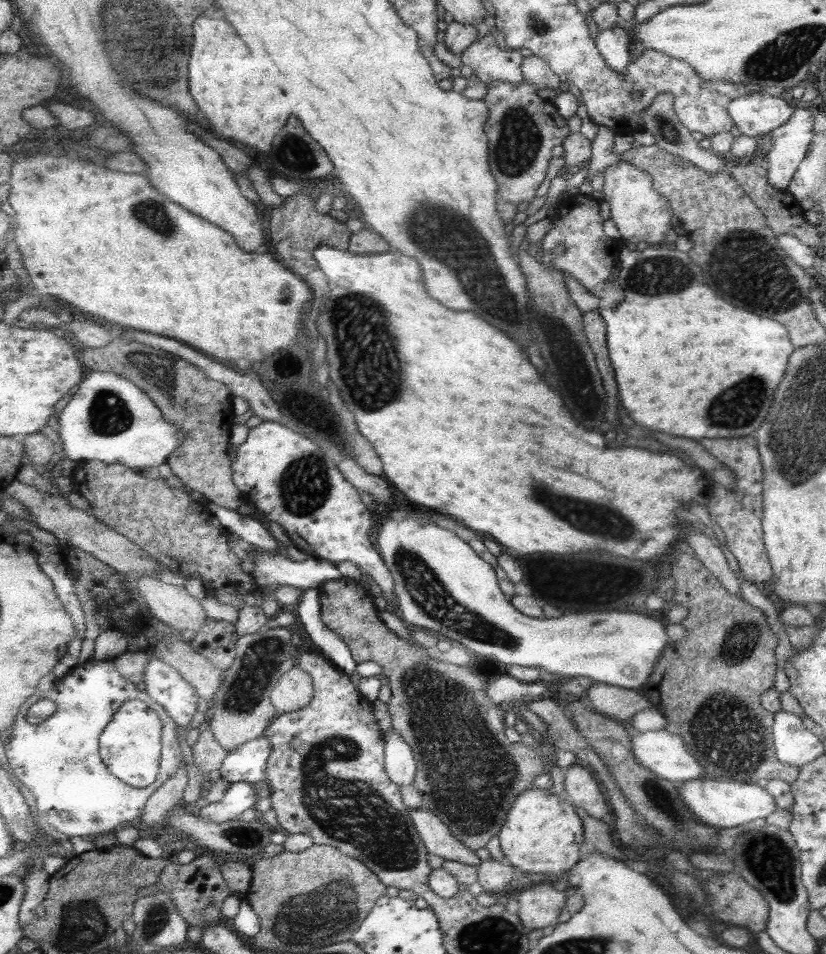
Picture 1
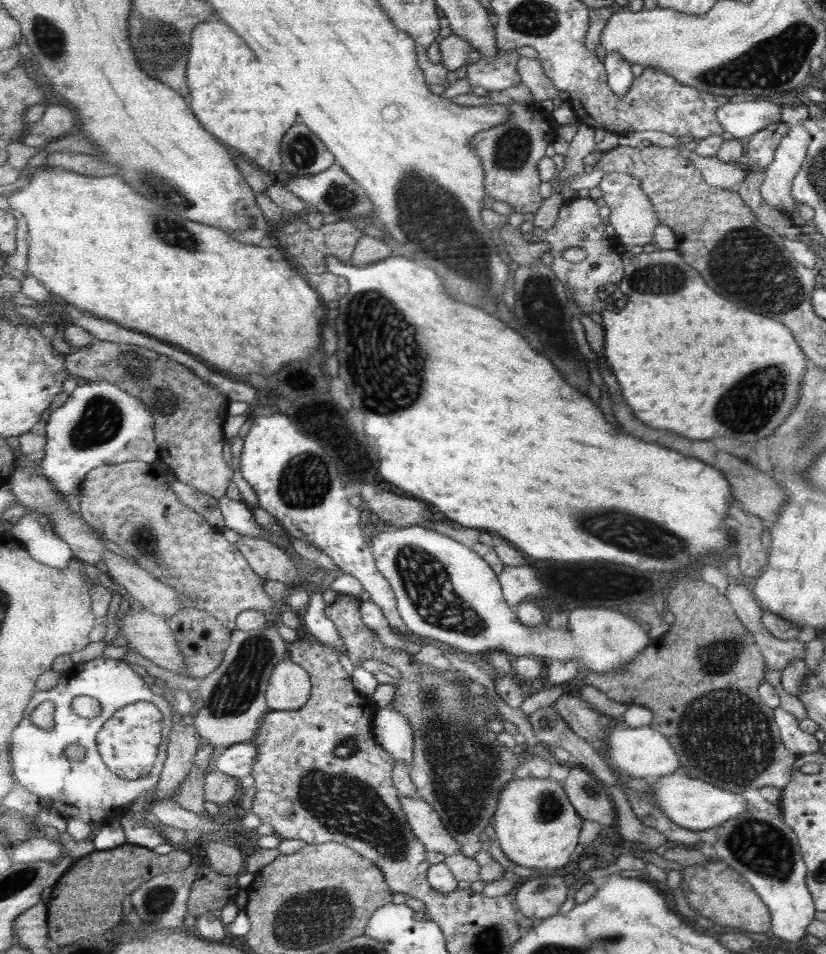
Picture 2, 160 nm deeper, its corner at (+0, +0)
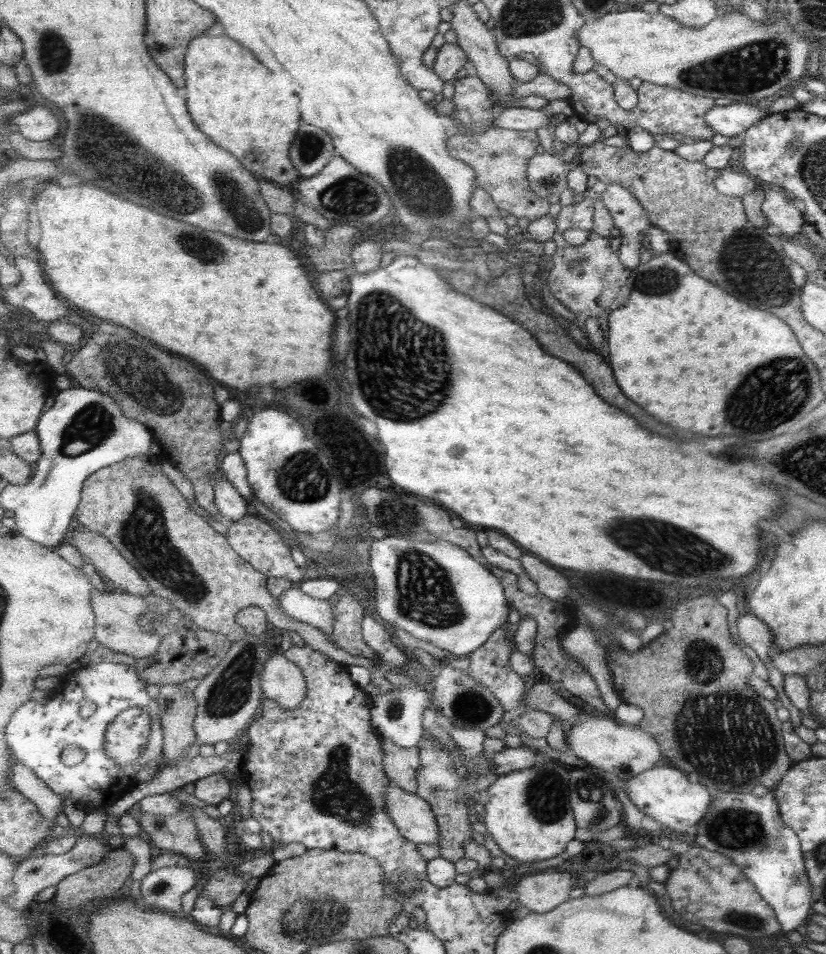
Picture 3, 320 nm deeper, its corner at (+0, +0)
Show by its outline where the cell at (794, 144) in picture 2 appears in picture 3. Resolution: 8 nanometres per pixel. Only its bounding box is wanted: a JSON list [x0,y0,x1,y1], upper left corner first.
[760,187,804,236]

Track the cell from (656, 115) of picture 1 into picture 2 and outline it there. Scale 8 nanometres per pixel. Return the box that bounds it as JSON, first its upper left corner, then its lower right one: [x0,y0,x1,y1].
[677,141,744,190]

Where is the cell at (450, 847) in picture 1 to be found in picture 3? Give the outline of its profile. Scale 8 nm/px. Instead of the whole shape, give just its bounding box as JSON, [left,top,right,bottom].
[387,784,441,844]

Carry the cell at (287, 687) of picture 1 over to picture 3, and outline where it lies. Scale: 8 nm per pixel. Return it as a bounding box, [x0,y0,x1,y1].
[261,651,308,710]

